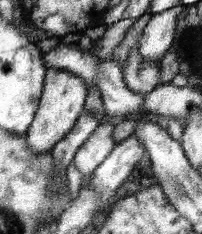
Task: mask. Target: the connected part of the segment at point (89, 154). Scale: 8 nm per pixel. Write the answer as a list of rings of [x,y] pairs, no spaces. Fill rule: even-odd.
[[[102,121],[95,129],[94,135],[88,137],[86,143],[82,145],[75,155],[75,167],[83,176],[92,174],[110,155],[117,141],[114,139],[115,124]]]

